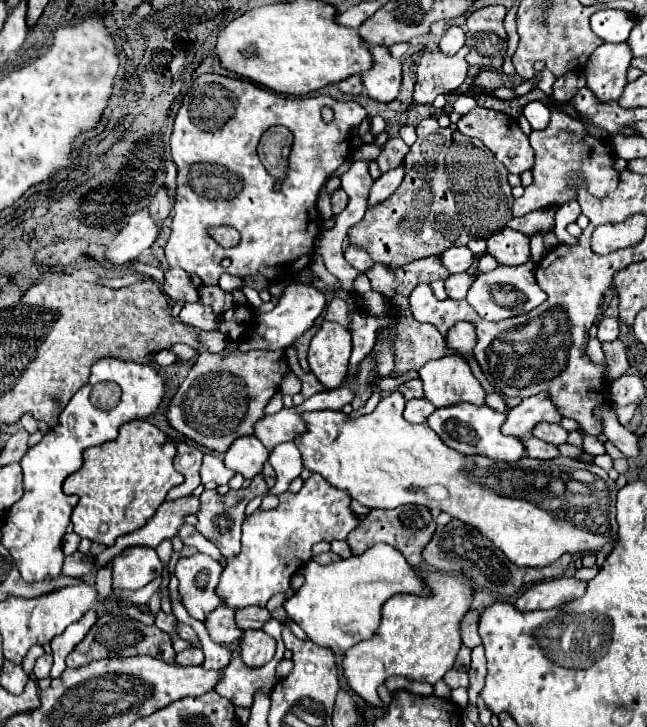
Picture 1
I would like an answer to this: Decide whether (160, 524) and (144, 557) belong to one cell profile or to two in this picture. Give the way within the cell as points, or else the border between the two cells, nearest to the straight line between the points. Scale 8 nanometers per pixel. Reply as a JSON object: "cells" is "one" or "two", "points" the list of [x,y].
{"cells":"two","points":[[112,562],[112,560],[117,555],[120,555],[124,550],[127,550],[129,547],[141,546],[156,549]]}

